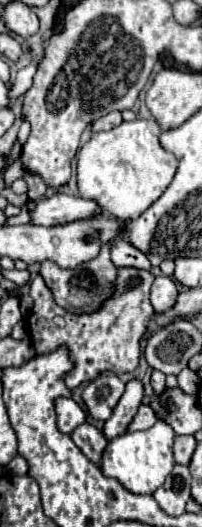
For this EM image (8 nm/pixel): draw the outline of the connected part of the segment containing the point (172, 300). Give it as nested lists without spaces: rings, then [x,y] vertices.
[[[160,276],[154,280],[152,290],[150,290],[150,302],[152,302],[154,312],[160,314],[160,312],[170,310],[176,304],[176,298],[178,298],[178,290],[172,278]]]

